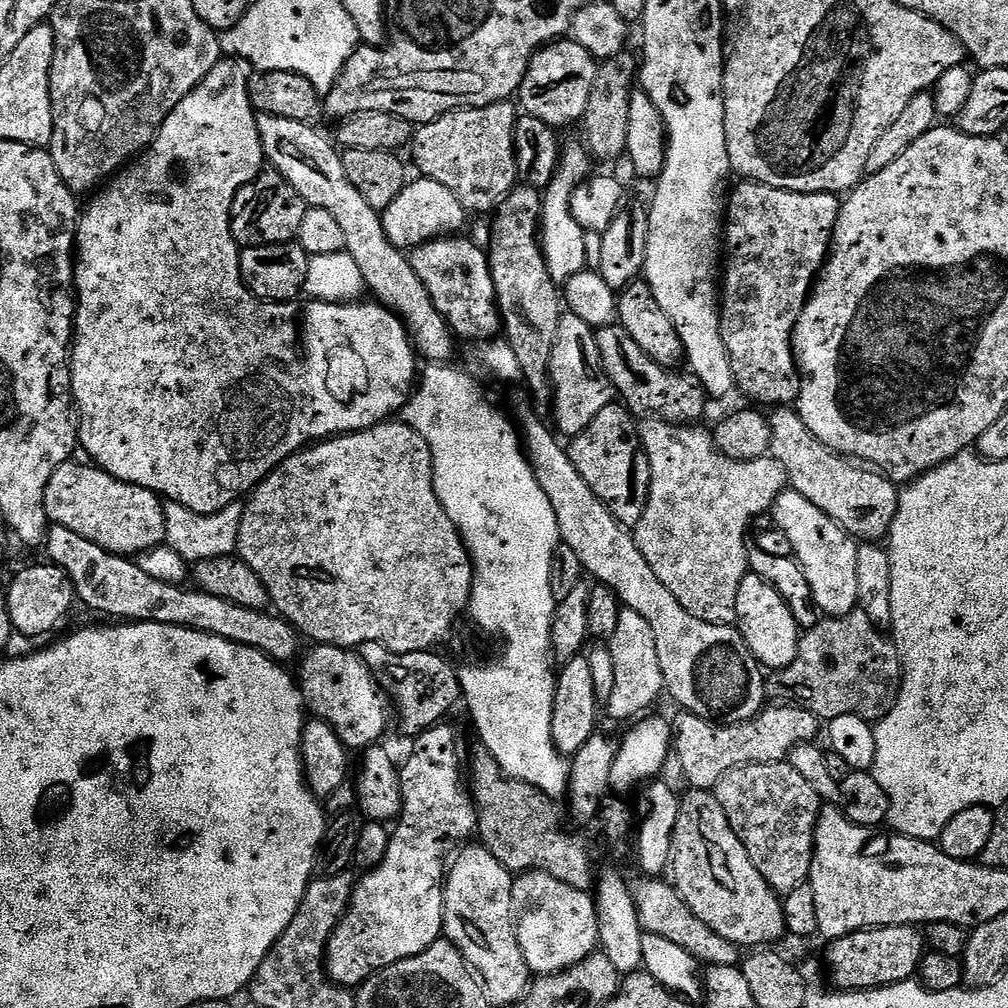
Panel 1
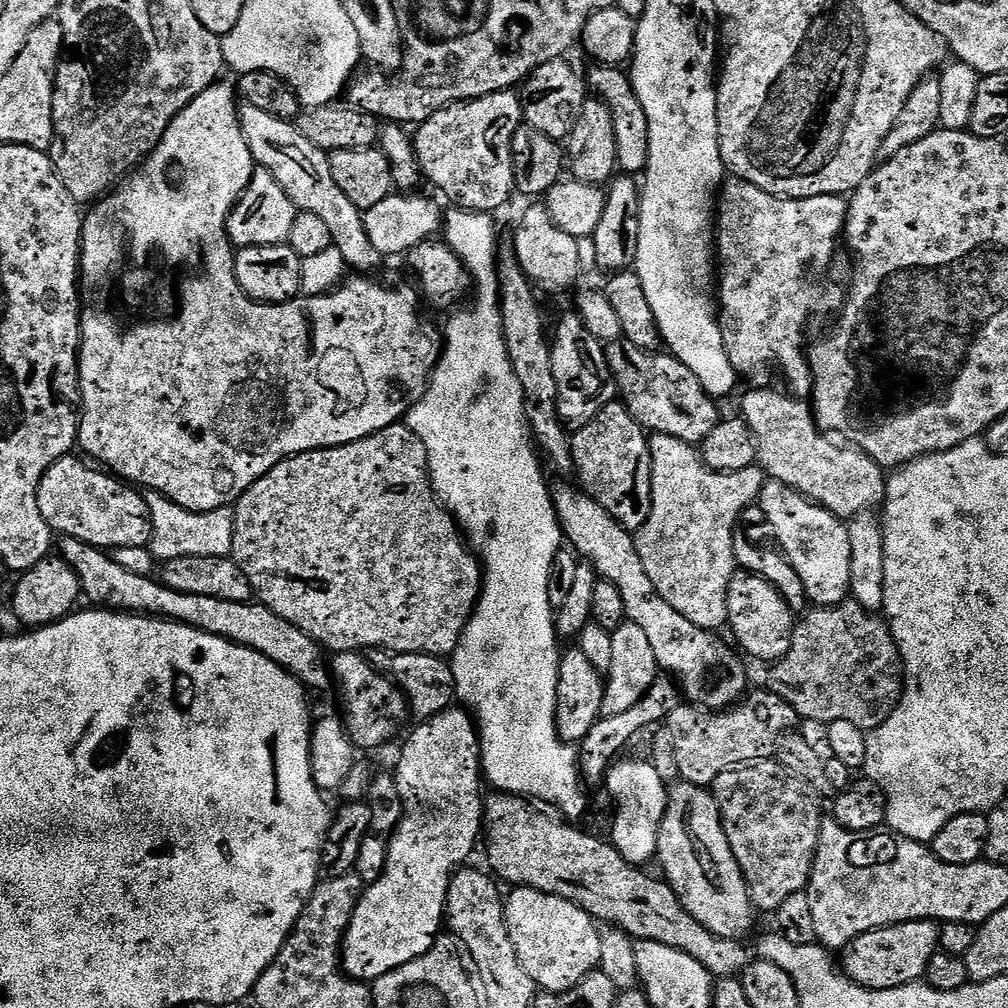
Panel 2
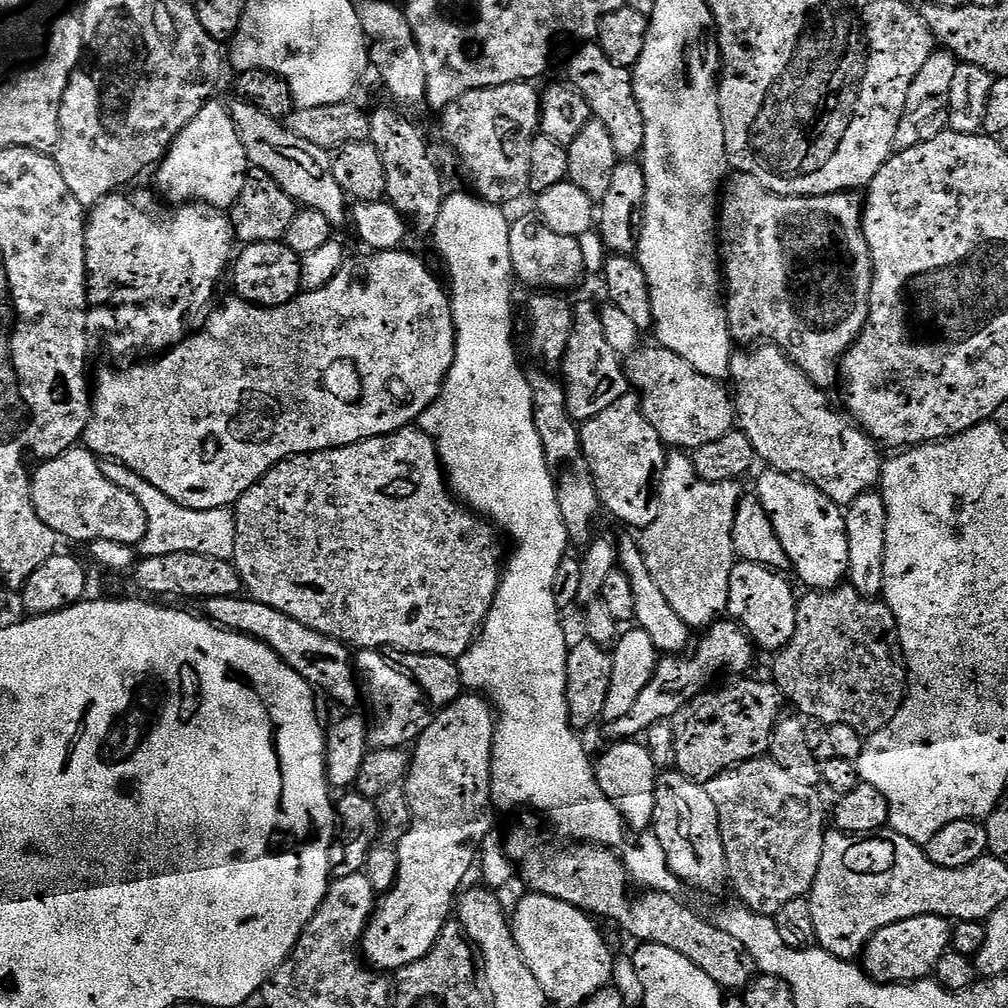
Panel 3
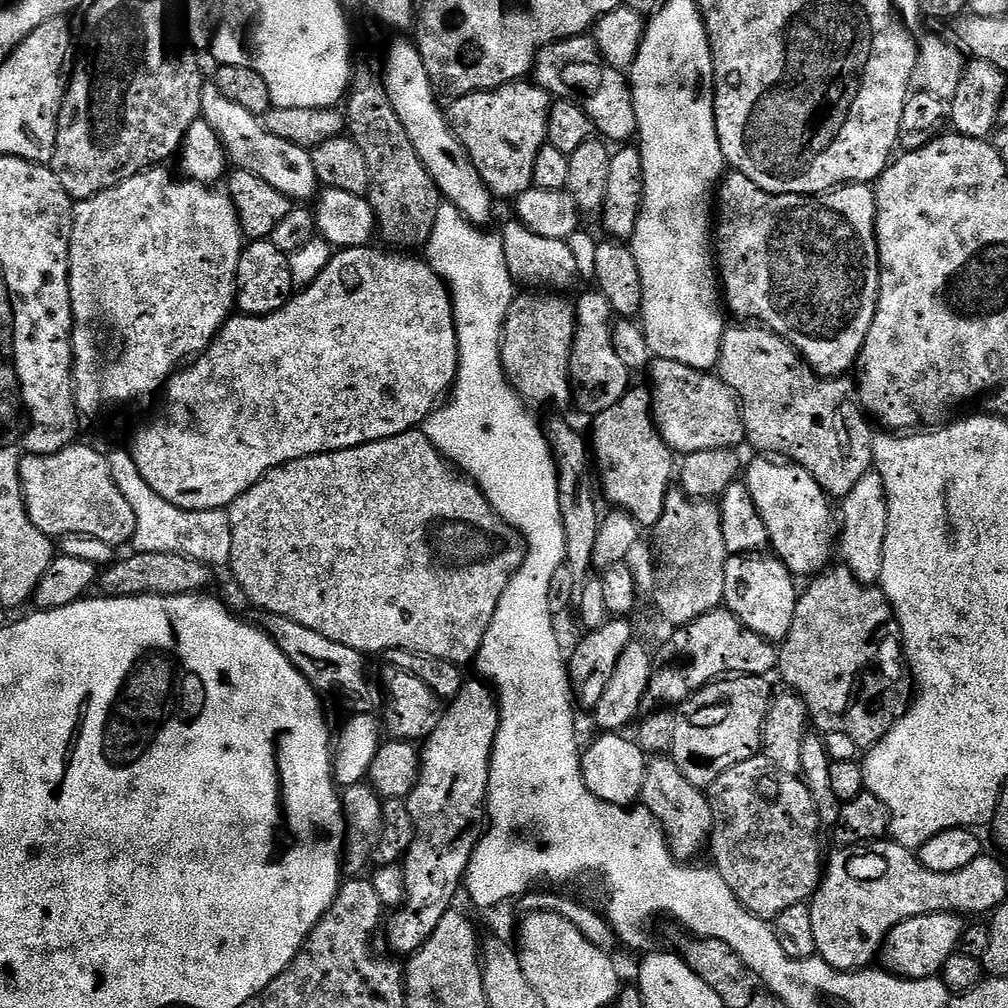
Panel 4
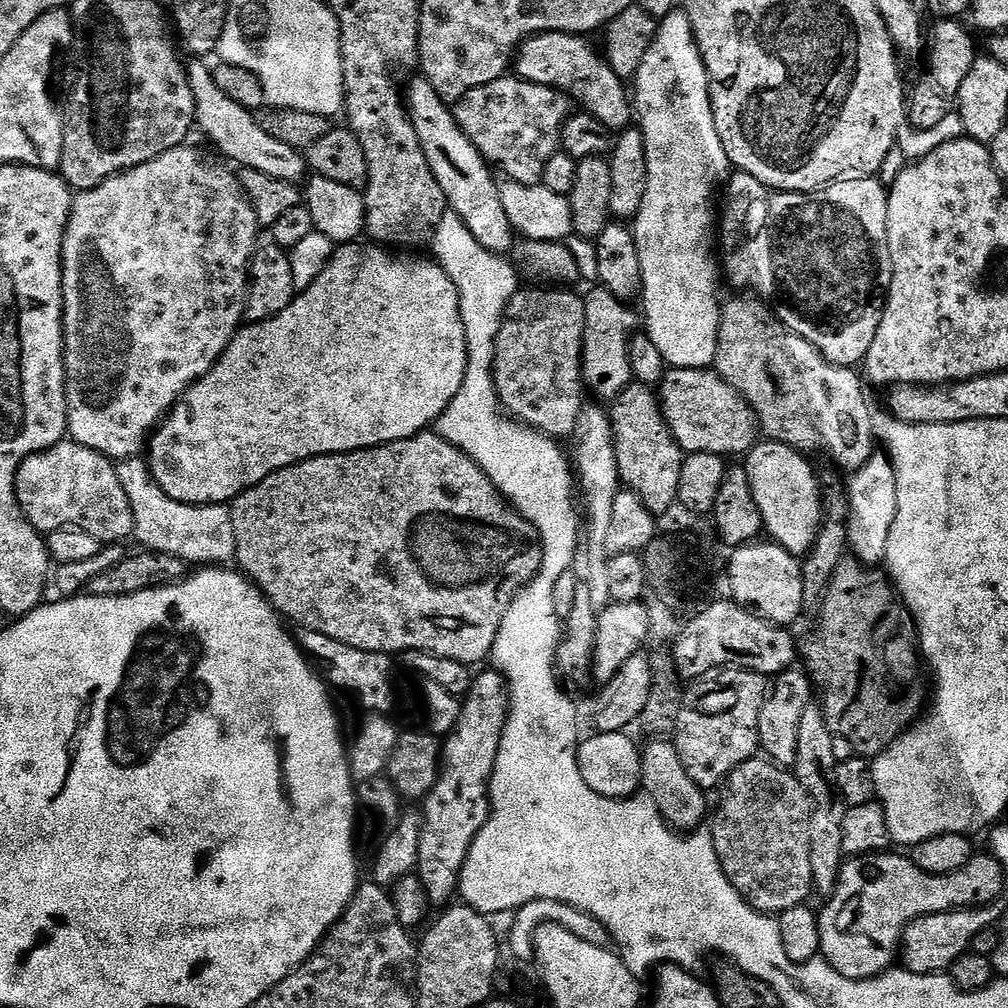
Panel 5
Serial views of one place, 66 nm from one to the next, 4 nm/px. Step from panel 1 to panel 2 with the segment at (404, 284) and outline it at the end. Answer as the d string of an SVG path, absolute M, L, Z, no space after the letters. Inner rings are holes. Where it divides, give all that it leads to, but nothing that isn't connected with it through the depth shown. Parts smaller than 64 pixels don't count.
M245 103L241 109L241 124L244 136L252 150L252 159L263 171L274 174L274 178L286 190L286 194L296 203L301 212L318 214L326 226L330 226L332 242L342 254L345 265L360 274L372 274L382 263L380 251L370 242L366 232L361 209L346 198L330 170L329 153L310 142L291 119L284 119L274 113L260 110Z

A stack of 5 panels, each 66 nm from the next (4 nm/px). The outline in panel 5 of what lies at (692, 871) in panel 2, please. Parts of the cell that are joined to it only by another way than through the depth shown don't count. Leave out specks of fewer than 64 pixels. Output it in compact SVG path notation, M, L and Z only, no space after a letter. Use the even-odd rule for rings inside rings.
M656 738L653 744L643 745L641 755L640 784L646 793L647 799L654 802L654 806L663 816L664 821L676 830L696 830L701 827L704 815L709 815L708 800L705 789L699 788L686 774L686 766L682 766L682 758L678 758L675 743L664 738ZM688 828L688 829L680 829Z

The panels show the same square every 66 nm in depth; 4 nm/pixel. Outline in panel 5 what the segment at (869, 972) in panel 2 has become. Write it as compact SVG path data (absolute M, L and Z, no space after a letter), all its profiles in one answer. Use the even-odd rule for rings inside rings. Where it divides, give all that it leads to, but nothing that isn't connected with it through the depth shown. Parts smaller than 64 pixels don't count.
M977 906L954 912L939 912L929 916L920 916L909 922L904 929L902 947L898 953L905 972L938 976L947 973L956 960L962 959L974 942L974 937L982 930L1001 923L1002 917L996 906ZM904 960L904 964L903 964Z

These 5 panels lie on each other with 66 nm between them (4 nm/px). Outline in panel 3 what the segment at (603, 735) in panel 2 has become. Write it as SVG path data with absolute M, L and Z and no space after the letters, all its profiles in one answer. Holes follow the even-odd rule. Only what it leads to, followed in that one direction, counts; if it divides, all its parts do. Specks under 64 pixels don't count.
M721 618L703 629L700 641L695 641L689 654L661 655L654 666L654 674L650 674L650 682L638 694L638 702L626 714L626 718L618 718L607 725L609 741L631 741L643 737L658 723L670 722L687 706L693 698L709 687L708 684L724 667L732 672L744 672L758 655L747 632L731 618ZM696 646L696 649L694 649Z

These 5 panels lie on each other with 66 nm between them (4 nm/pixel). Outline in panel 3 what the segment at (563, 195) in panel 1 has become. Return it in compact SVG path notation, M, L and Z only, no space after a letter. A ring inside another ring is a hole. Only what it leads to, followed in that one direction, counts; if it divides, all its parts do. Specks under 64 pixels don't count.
M512 224L510 230L510 262L515 279L520 280L528 290L564 290L560 288L572 288L579 282L580 276L585 275L584 263L582 262L582 250L579 239L563 237L562 234L554 233L552 229L535 224Z

